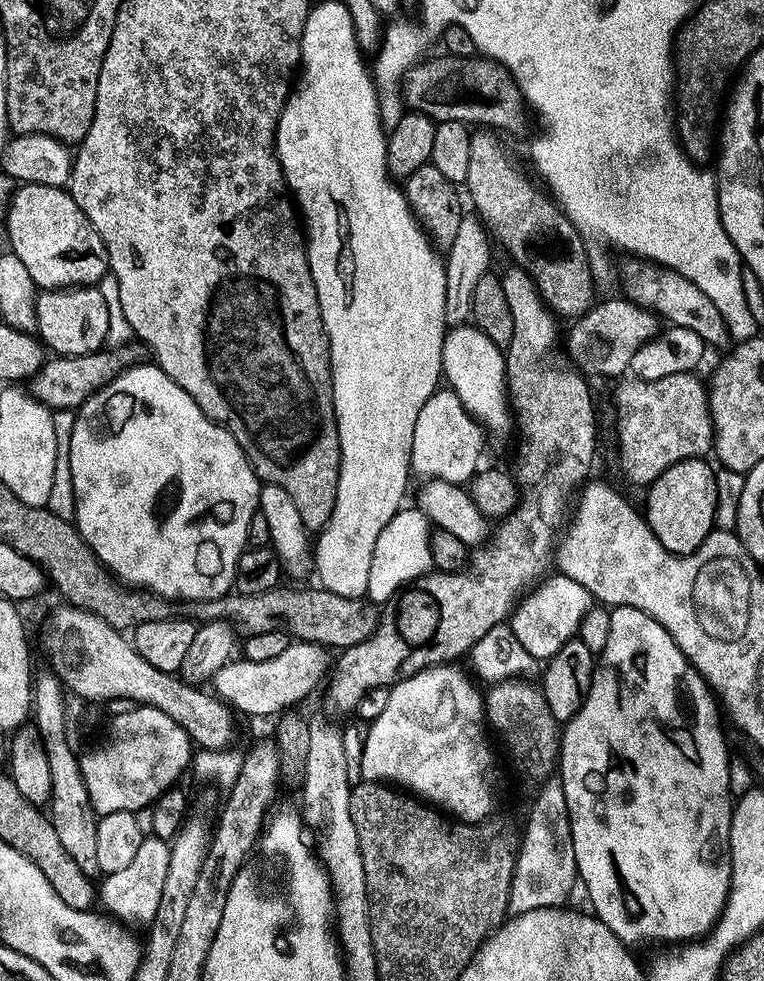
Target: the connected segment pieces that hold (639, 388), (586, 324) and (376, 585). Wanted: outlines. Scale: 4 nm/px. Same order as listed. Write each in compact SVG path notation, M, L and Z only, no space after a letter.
M692 372L666 374L666 378L641 380L624 378L616 388L616 444L620 447L620 472L632 484L653 484L674 462L704 458L713 451L712 415L705 381Z
M627 298L620 300L604 300L593 303L583 316L571 321L572 329L568 332L568 352L572 355L571 363L585 377L616 376L620 378L631 369L634 354L646 342L658 335L662 321L655 312L643 308L641 304Z
M401 510L386 522L386 530L378 534L378 543L374 545L374 558L370 558L370 582L367 599L382 606L389 598L406 584L412 583L419 576L425 576L433 567L432 532L430 521L419 510Z

